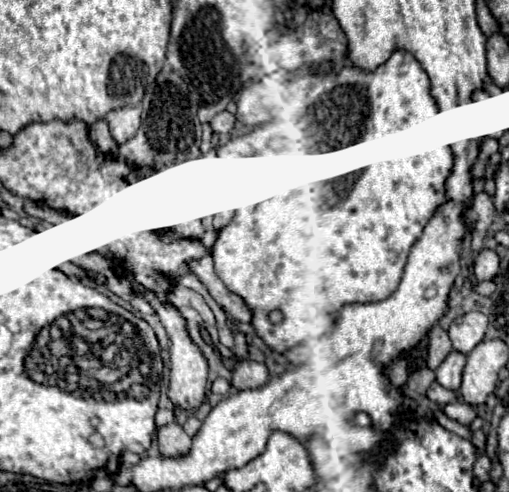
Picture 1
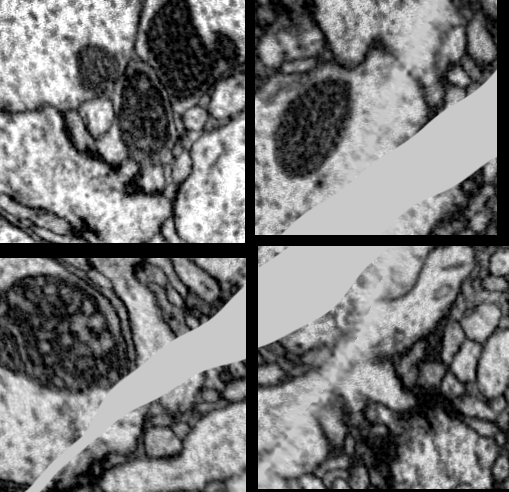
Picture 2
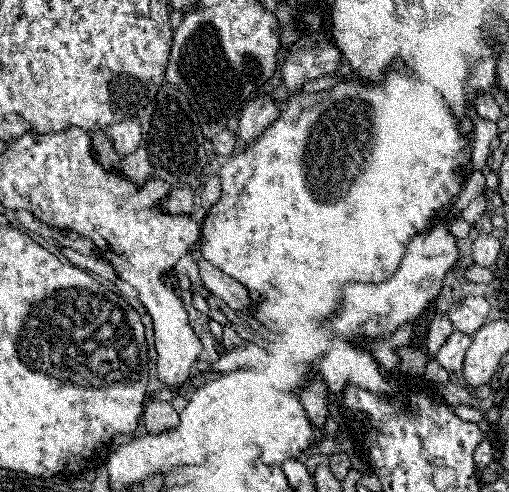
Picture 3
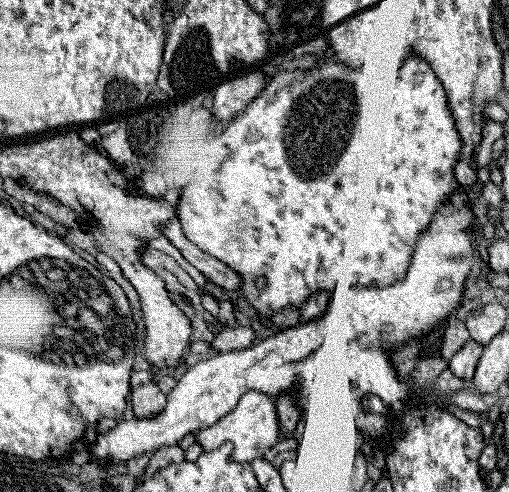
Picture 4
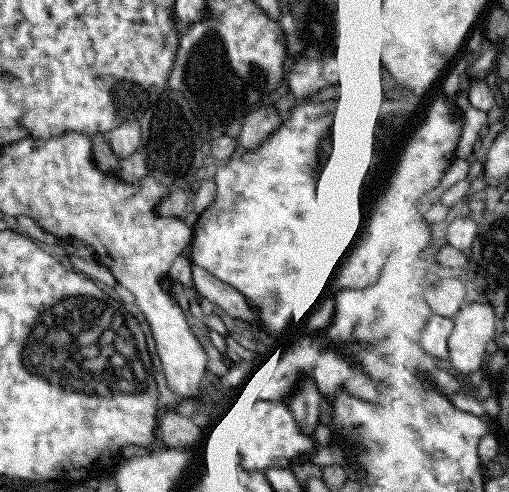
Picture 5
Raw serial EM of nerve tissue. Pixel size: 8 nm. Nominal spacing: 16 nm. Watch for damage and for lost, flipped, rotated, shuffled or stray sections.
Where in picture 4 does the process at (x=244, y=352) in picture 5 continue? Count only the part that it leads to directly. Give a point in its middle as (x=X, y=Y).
(x=227, y=318)

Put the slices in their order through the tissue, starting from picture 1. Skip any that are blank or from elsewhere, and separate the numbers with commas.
1, 4, 2, 3, 5

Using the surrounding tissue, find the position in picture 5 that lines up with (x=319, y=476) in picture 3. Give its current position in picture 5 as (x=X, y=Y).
(x=311, y=487)

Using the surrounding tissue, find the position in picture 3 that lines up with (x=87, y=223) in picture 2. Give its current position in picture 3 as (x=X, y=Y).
(x=111, y=243)

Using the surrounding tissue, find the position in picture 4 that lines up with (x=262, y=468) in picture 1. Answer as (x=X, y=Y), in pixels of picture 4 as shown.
(x=231, y=426)

